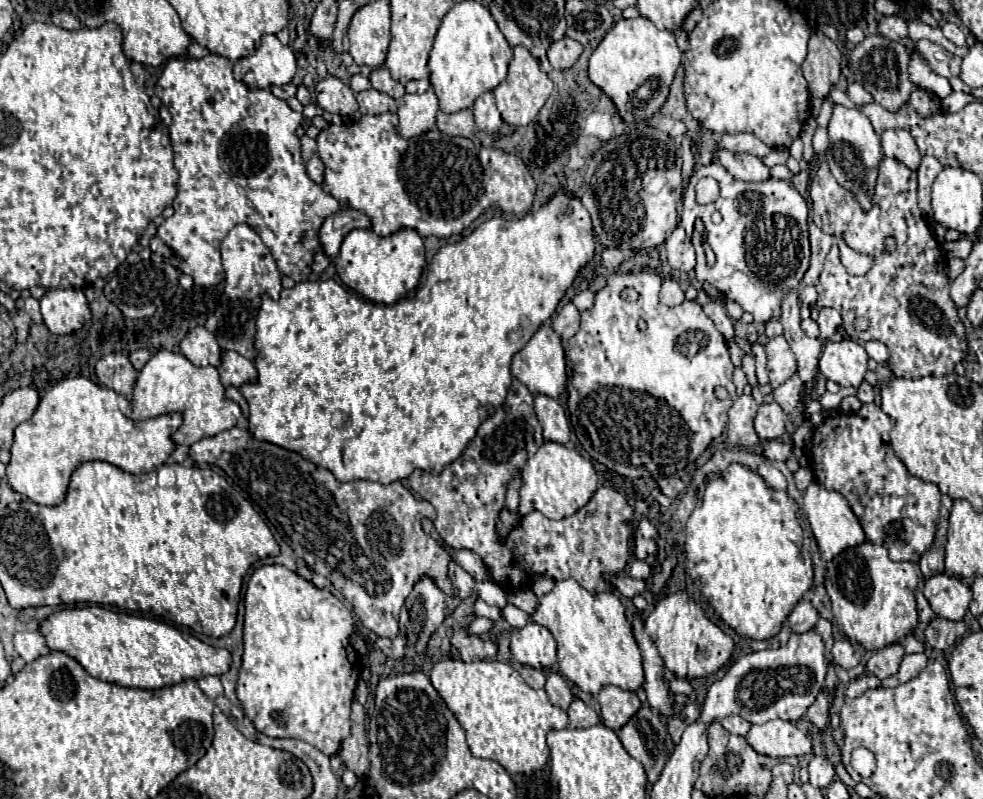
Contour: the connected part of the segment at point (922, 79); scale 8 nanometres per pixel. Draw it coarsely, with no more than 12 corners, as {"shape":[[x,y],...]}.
{"shape":[[918,50],[910,54],[908,74],[914,86],[944,98],[948,80],[934,74]]}

